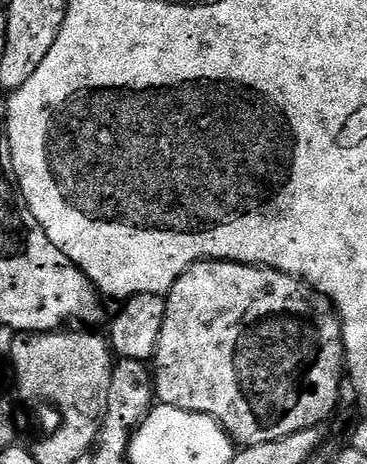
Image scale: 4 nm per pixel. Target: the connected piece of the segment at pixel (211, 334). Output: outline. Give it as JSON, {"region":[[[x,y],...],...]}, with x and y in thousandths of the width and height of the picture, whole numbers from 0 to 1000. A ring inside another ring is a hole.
{"region":[[[540,560],[466,616],[452,638],[447,711],[436,711],[436,737],[420,759],[414,808],[428,869],[575,897],[624,933],[632,948],[676,966],[708,961],[719,953],[752,953],[831,922],[869,920],[880,912],[875,905],[888,905],[907,892],[910,877],[921,871],[921,851],[932,845],[932,810],[937,819],[932,694],[899,644],[872,636],[858,621],[807,595],[711,569],[649,569],[638,560]]]}

